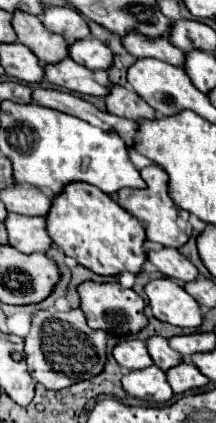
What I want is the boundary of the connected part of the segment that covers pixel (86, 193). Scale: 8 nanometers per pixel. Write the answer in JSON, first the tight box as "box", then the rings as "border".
{"box":[45,182,145,276],"border":[[[71,182],[69,186],[65,186],[65,190],[51,200],[51,208],[49,208],[49,214],[45,216],[45,222],[47,222],[47,234],[63,250],[63,254],[75,258],[81,266],[93,270],[95,274],[117,276],[123,270],[137,274],[141,270],[141,264],[145,262],[143,226],[139,224],[137,218],[125,212],[109,194],[97,190],[95,186],[89,186],[85,182]]]}

